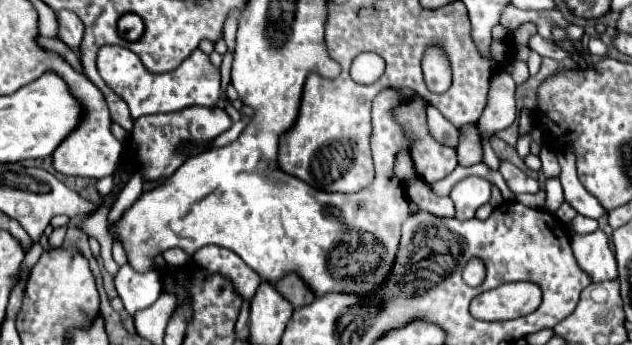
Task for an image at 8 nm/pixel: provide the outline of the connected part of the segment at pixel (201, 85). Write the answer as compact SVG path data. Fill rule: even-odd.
M103 46L97 56L97 68L107 86L119 94L131 110L133 120L145 114L175 112L185 106L215 106L221 96L221 74L219 68L211 64L209 56L199 48L173 72L151 74L145 70L141 60L123 46Z

